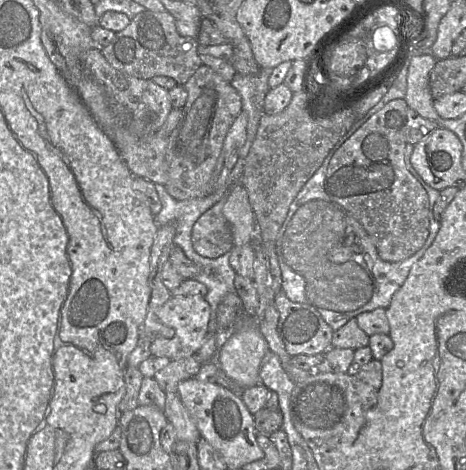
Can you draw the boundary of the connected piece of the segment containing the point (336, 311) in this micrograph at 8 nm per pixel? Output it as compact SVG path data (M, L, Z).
M406 144L404 161L409 173L428 195L429 235L424 245L409 258L399 262L382 260L363 226L328 196L324 189L324 180L335 152L333 150L298 192L279 229L275 250L281 269L281 290L292 302L312 306L333 331L363 312L380 307L386 309L393 295L406 280L411 267L431 246L439 231L440 222L433 218L433 206L440 191L427 185L412 167L410 156L413 146Z

